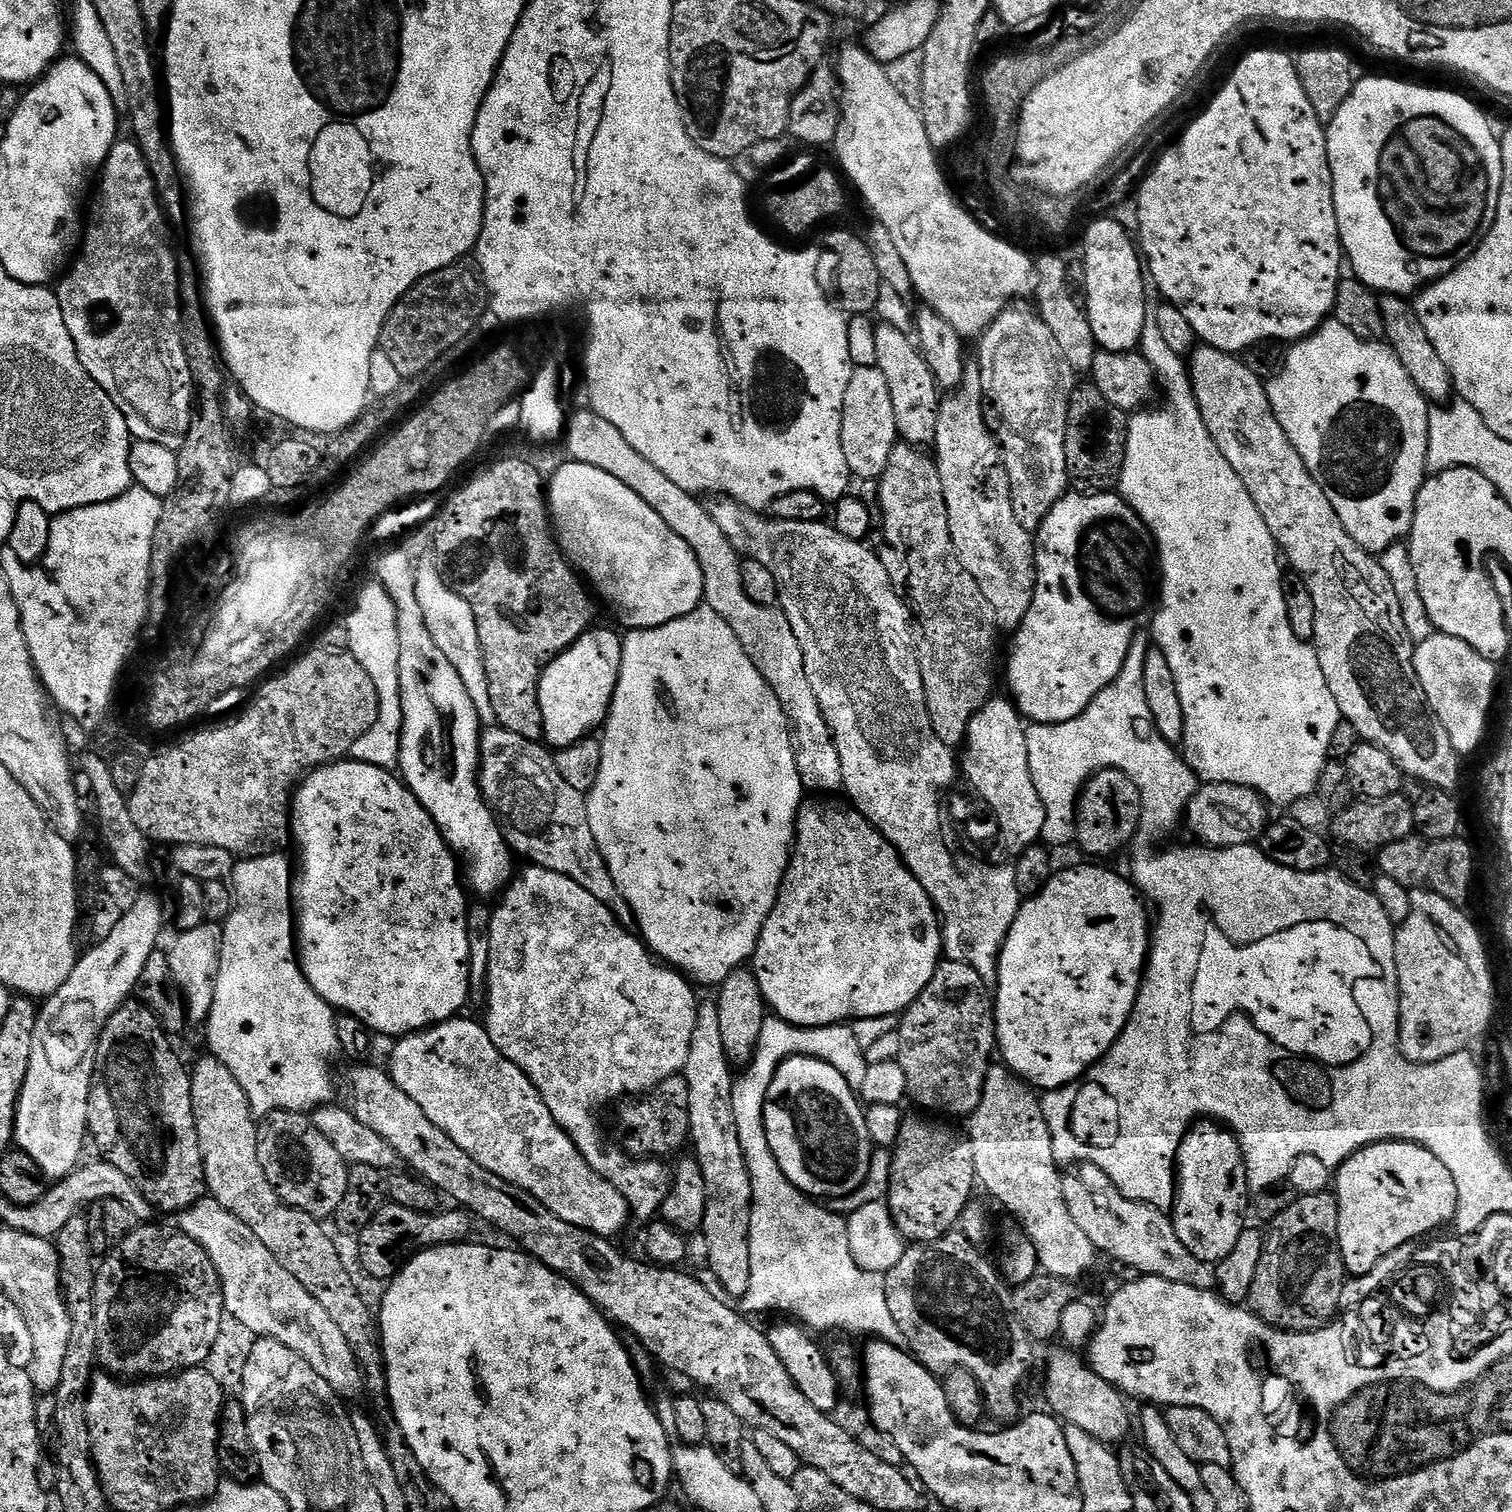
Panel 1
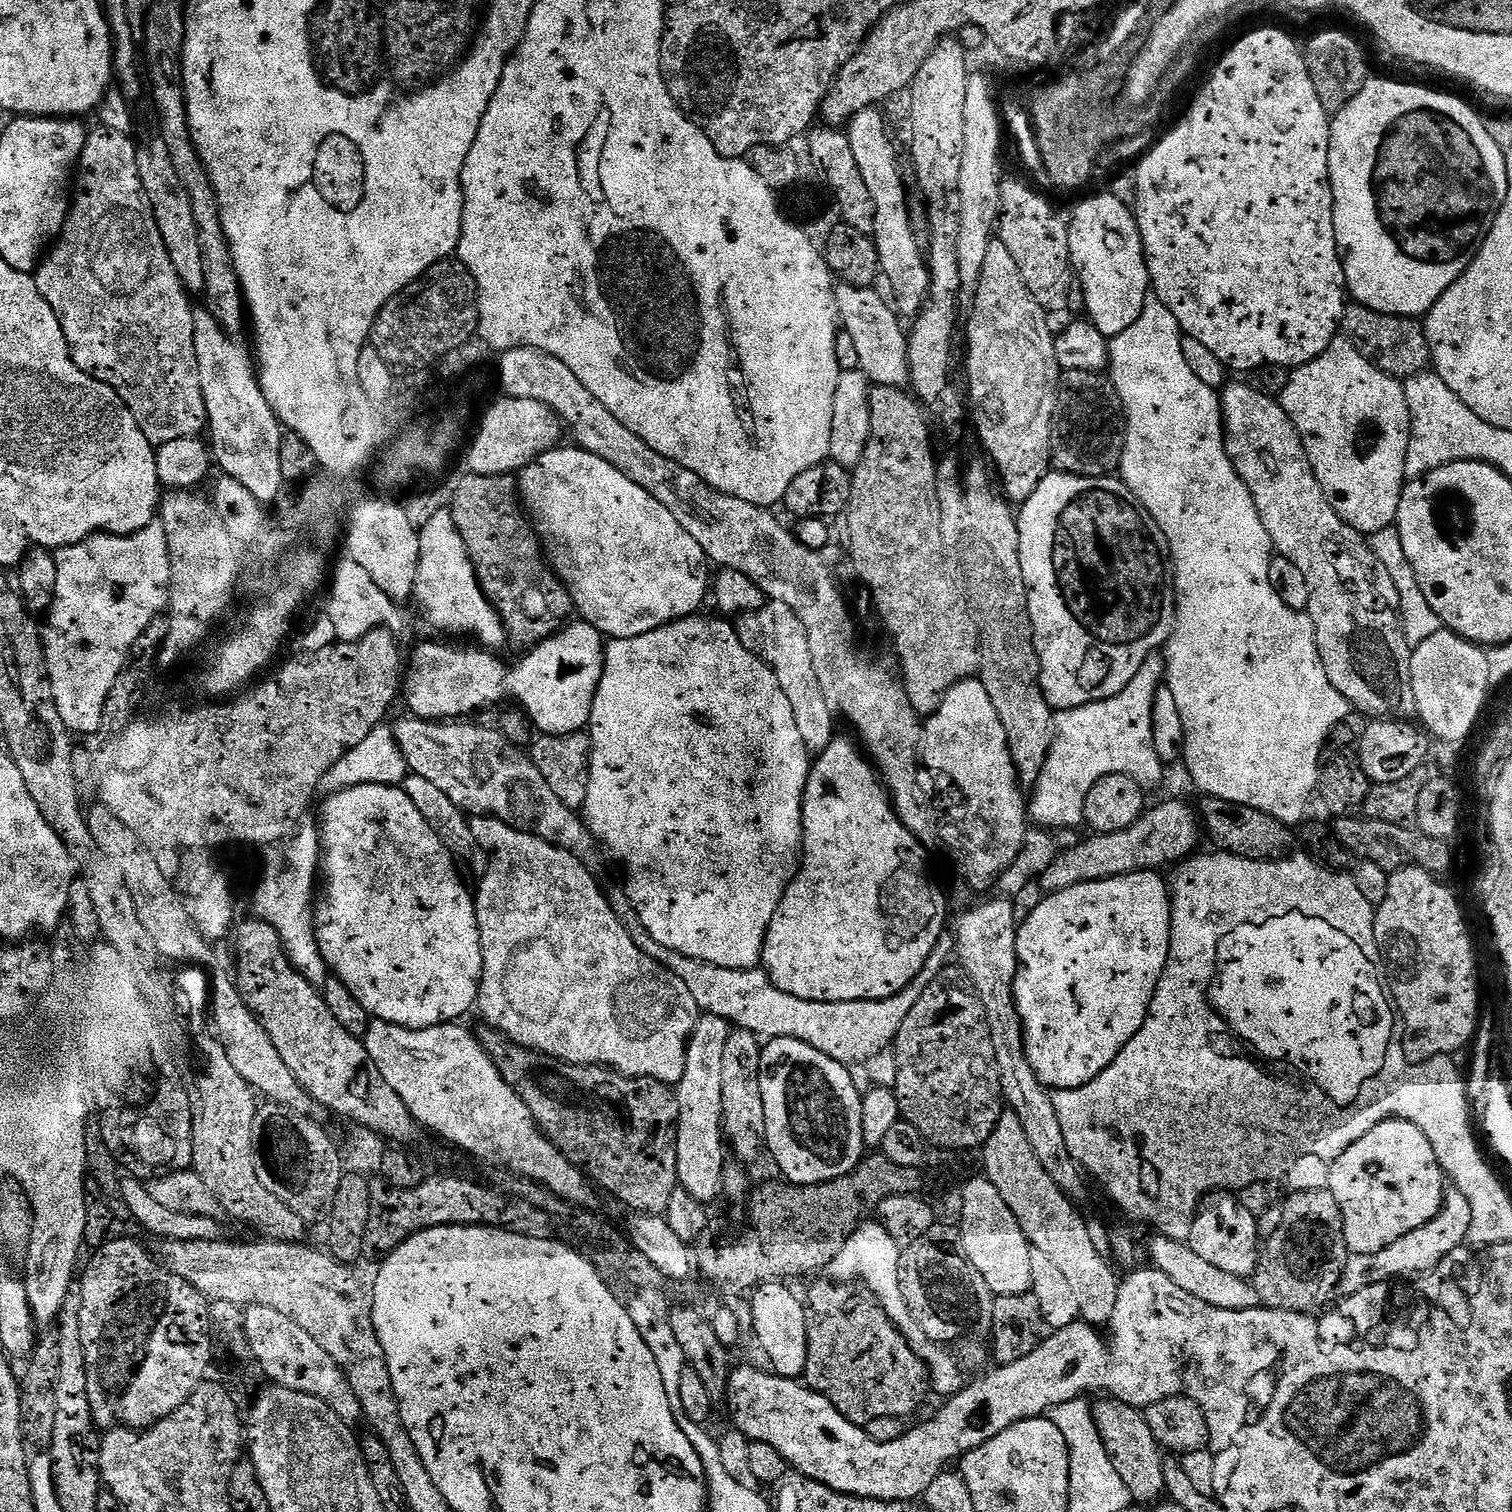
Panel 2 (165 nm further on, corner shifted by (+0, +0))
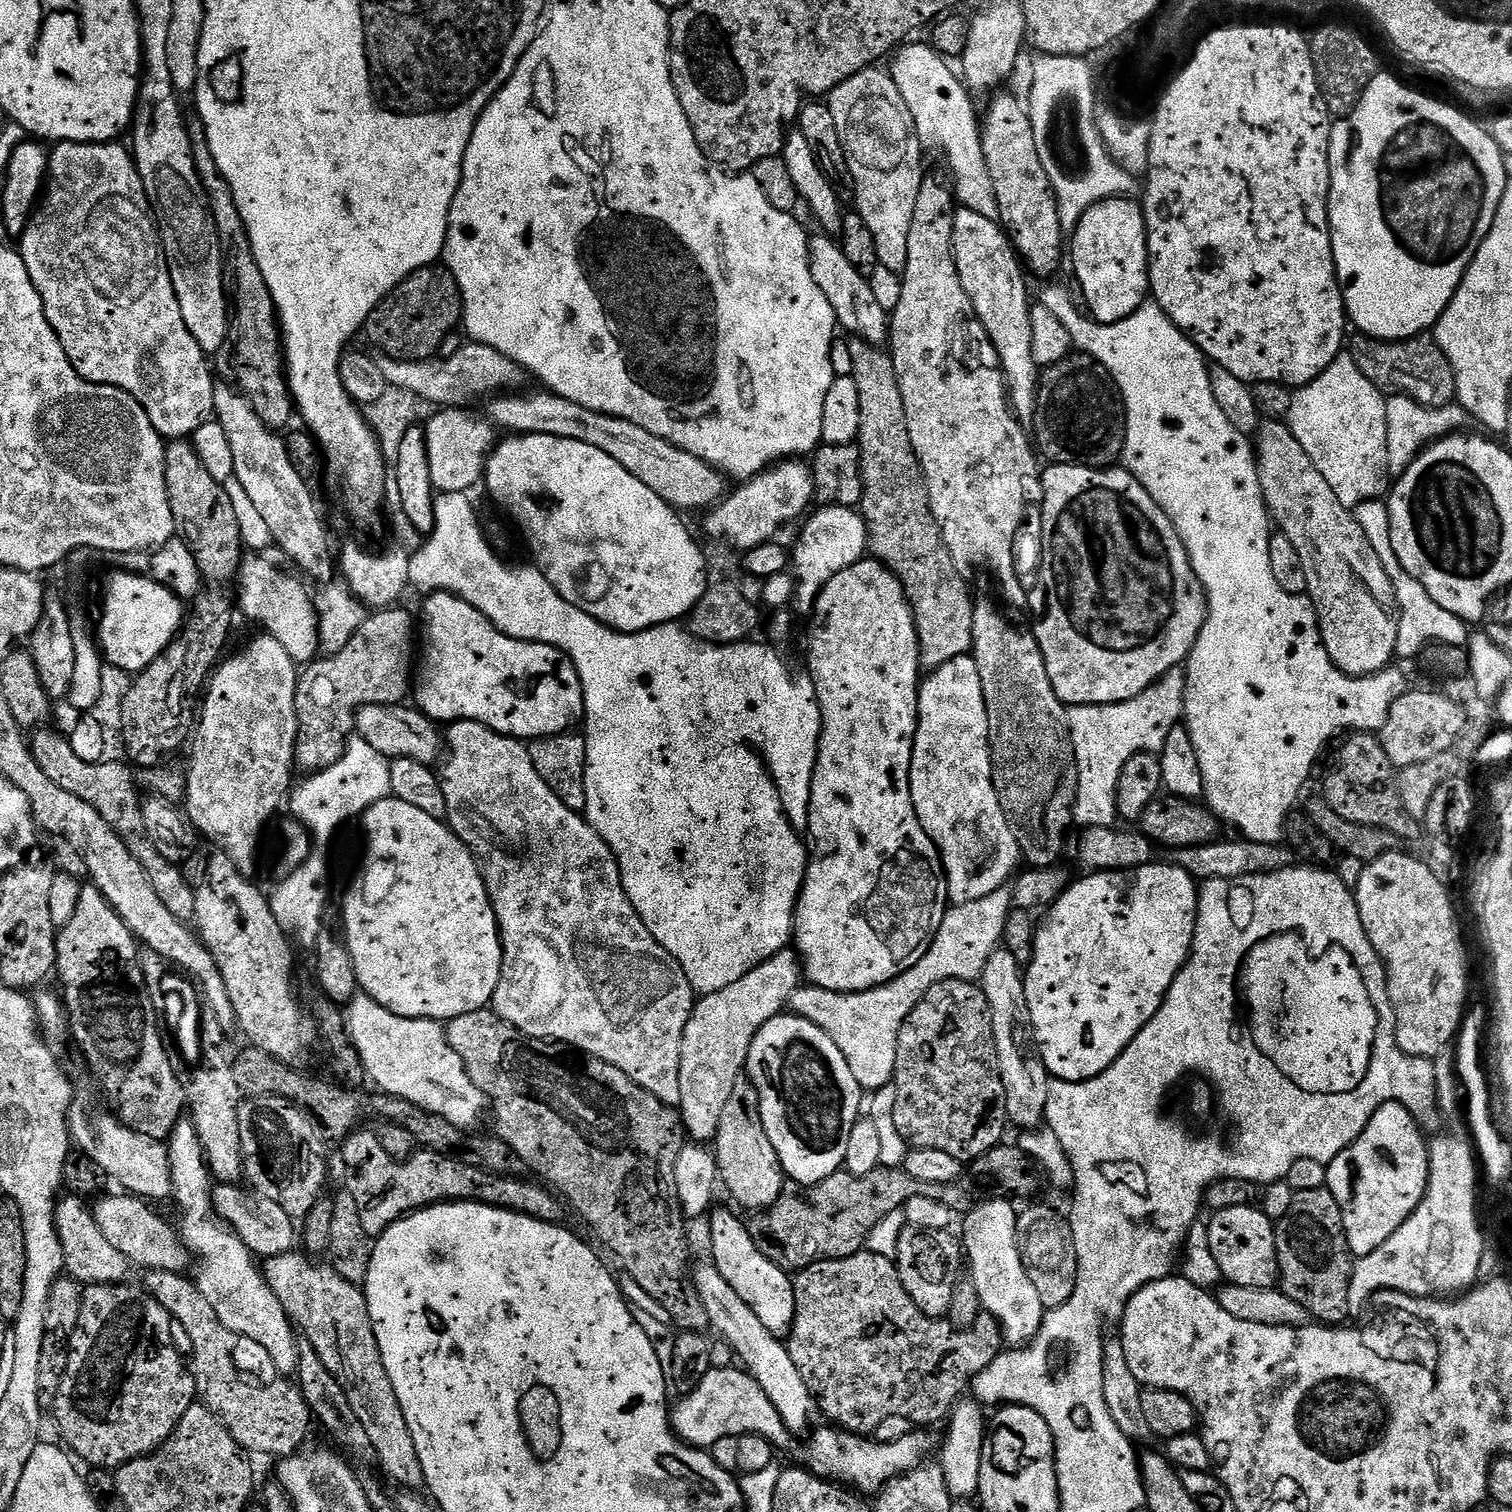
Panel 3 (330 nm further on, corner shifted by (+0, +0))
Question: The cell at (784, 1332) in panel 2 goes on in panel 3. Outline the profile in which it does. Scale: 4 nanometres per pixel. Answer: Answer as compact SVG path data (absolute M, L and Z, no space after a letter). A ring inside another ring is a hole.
M718 1208L706 1220L708 1236L712 1239L711 1263L718 1270L718 1274L722 1274L726 1282L730 1282L730 1286L738 1293L738 1298L742 1298L742 1302L746 1302L746 1306L754 1310L754 1315L762 1321L762 1326L766 1326L766 1330L770 1330L770 1334L781 1338L787 1337L796 1317L793 1277L770 1258L766 1258L762 1250L758 1250L743 1219L740 1221L734 1213Z

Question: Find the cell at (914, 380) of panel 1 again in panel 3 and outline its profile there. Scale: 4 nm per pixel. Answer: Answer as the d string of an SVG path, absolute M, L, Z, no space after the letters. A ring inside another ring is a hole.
M827 234L813 235L808 241L808 261L812 267L814 282L818 282L818 290L826 294L830 306L834 306L837 325L844 328L848 334L855 334L859 339L865 340L868 344L877 346L887 345L888 325L890 313L883 309L874 298L869 284L869 277L858 274L846 254L840 249L839 243Z

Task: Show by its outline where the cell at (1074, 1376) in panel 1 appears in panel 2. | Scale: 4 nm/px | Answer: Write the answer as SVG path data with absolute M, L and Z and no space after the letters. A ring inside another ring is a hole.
M1100 1398L1092 1404L1092 1417L1098 1426L1098 1434L1114 1462L1114 1470L1122 1474L1126 1490L1130 1490L1133 1501L1138 1505L1155 1505L1165 1495L1165 1453L1154 1438L1150 1426L1146 1426L1143 1411L1115 1398ZM1161 1495L1161 1496L1160 1496ZM1160 1496L1160 1497L1159 1497Z

